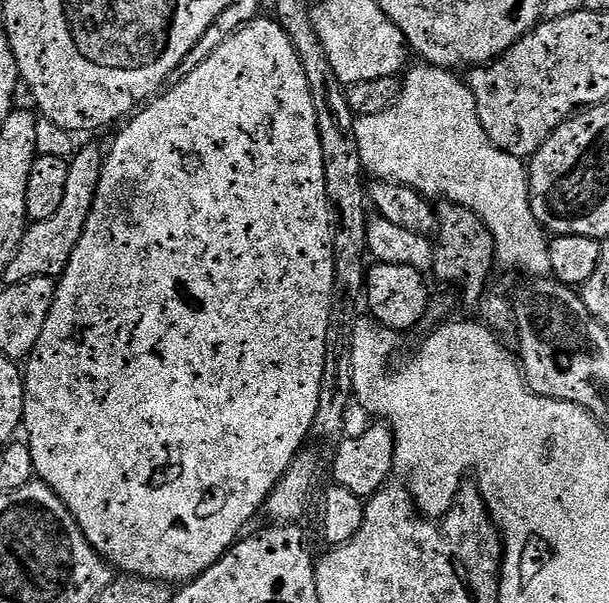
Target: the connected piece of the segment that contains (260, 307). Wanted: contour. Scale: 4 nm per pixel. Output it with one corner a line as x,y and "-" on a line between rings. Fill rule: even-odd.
260,17
249,21
249,25
245,25
240,31
229,36
225,45
217,45
209,61
201,61
201,65
197,65
193,73
182,76
178,81
180,83
176,87
168,86
162,94
152,98
142,110
132,114
126,120
127,128
112,141
111,152
109,150
106,152
103,160
103,181
97,189
95,209
89,213
85,233
81,241
77,241
77,249
73,249
73,257
69,265
63,270
63,274
58,276
55,300
51,306
51,318
45,321
45,329
41,329
41,337
37,337
37,345
32,349
25,363
22,426
25,431
27,427
28,433
31,434
29,446
33,453
33,465
37,469
38,478
46,487
53,489
57,497
61,497
65,509
73,513
81,533
85,533
89,545
93,545
93,549
106,563
110,563
116,572
124,576
140,575
143,579
158,579
161,583
186,585
198,575
205,574
226,551
235,546
237,540
244,534
243,526
258,511
260,514
264,510
277,481
281,481
293,457
304,450
306,443
303,442
311,435
311,426
317,417
317,397
321,397
321,373
325,373
325,349
331,320
335,262
333,261
331,206
325,189
325,153
321,153
321,133
317,133
317,109
313,109
309,81
305,81
305,69
301,69
301,57
297,49
293,49
293,41
289,41
289,33
285,33
285,29
281,29
278,21
271,17
268,19

